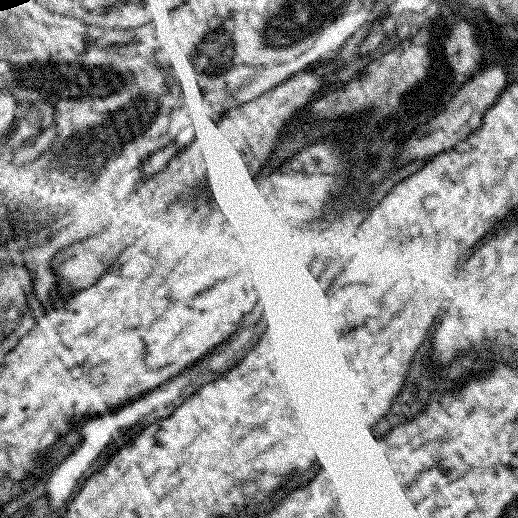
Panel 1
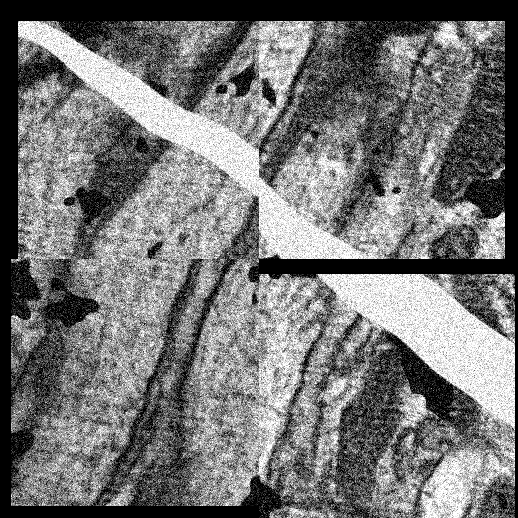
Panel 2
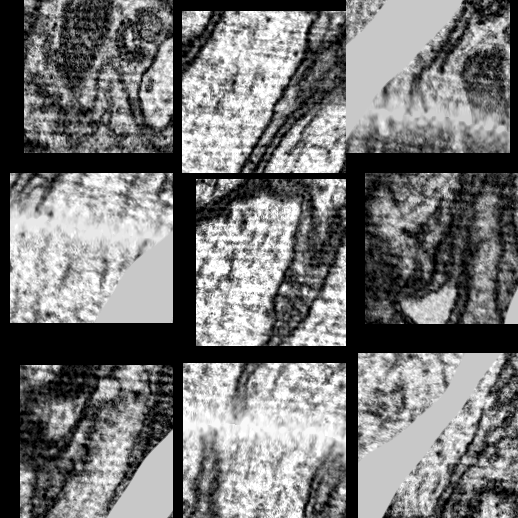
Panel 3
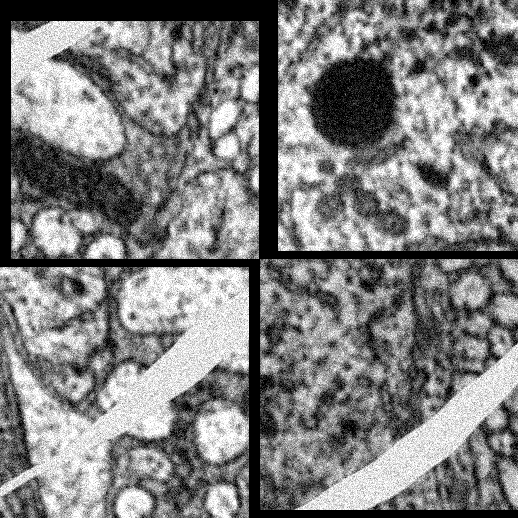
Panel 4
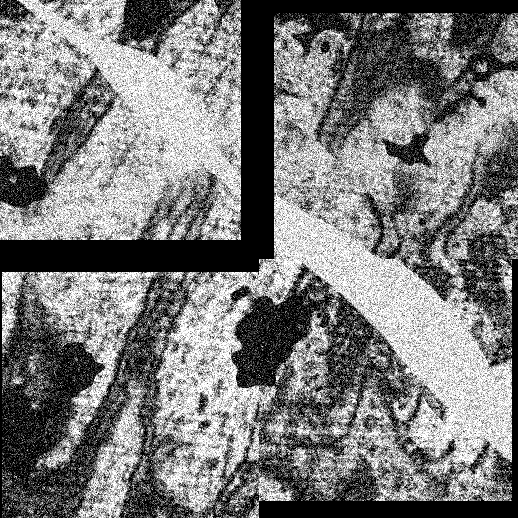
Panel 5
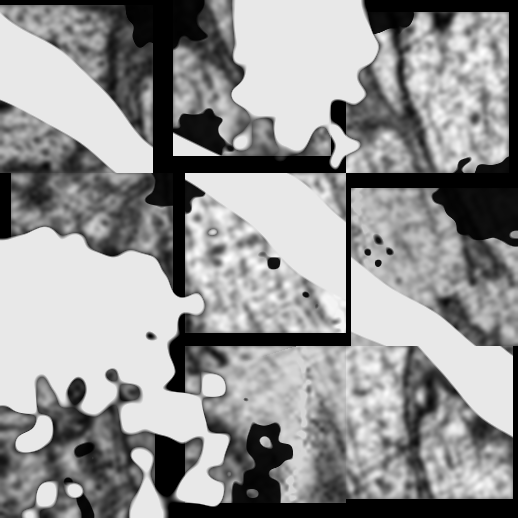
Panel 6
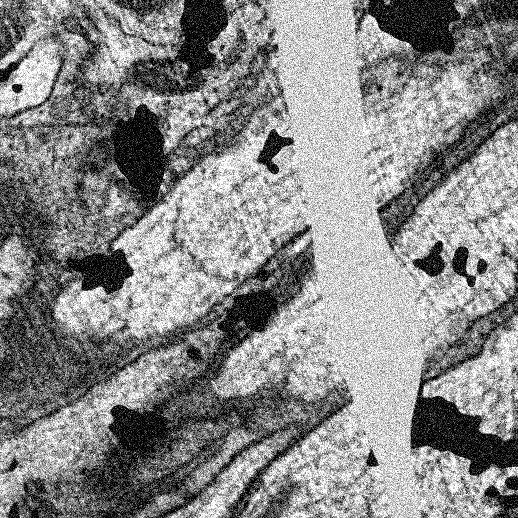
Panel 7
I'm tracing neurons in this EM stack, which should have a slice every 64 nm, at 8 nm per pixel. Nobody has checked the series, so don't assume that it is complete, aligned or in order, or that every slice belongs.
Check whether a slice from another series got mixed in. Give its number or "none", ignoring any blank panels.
4

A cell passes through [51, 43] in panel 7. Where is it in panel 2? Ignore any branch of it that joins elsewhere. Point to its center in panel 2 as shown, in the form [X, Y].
[443, 500]

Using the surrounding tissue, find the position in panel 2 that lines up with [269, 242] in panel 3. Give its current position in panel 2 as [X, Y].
[104, 104]

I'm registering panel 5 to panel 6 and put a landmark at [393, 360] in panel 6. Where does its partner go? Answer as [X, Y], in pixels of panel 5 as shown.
[190, 17]

